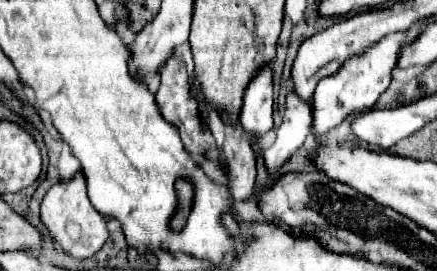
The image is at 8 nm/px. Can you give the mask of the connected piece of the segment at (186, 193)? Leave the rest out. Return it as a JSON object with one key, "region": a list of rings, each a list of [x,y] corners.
{"region":[[[179,180],[177,182],[177,194],[179,194],[179,210],[177,210],[177,216],[175,216],[175,220],[173,220],[173,226],[175,228],[181,228],[183,224],[185,224],[185,218],[187,218],[187,214],[189,214],[189,208],[191,208],[191,198],[193,198],[193,186],[189,184],[189,182],[183,182],[183,180]]]}

